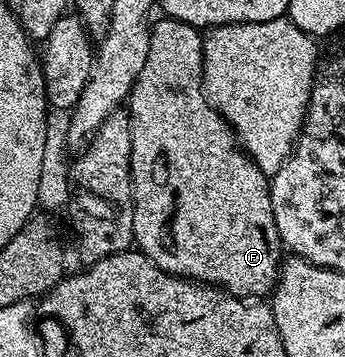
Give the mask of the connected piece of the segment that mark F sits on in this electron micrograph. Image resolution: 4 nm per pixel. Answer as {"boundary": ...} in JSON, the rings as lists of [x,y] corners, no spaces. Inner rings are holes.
{"boundary":[[[161,16],[152,23],[149,31],[151,48],[147,48],[147,61],[139,71],[139,76],[133,85],[127,99],[127,113],[131,124],[131,176],[133,177],[133,240],[142,254],[145,254],[159,268],[169,274],[176,274],[179,278],[191,278],[195,282],[204,282],[207,286],[215,286],[219,290],[226,290],[237,298],[246,300],[261,300],[272,295],[277,284],[283,261],[283,247],[281,237],[275,224],[275,216],[271,208],[269,195],[270,179],[254,164],[237,140],[237,133],[233,131],[224,116],[207,100],[203,80],[203,44],[202,31],[198,27],[187,24],[178,18]]]}

